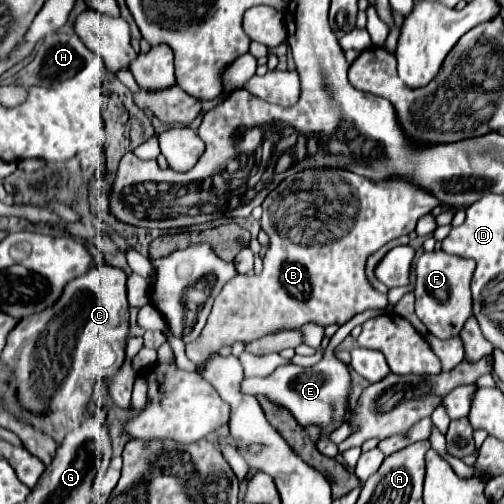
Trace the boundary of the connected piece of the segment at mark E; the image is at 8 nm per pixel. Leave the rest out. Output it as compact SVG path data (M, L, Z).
M325 354L321 362L311 368L285 364L279 366L267 378L245 378L241 382L241 392L251 396L265 396L277 408L289 410L301 426L317 424L323 428L325 434L329 434L339 426L339 420L345 414L349 386L351 386L351 376L347 370L347 378L345 378L345 364L337 360L333 354Z

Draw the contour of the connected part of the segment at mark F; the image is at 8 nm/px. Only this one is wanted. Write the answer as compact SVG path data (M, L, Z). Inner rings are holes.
M445 250L423 252L415 266L415 312L419 320L427 326L427 330L437 336L439 340L447 340L459 336L461 328L469 320L471 306L471 278L475 272L475 262L447 254Z

